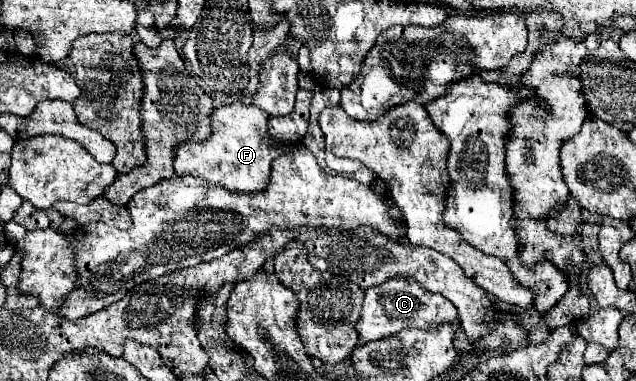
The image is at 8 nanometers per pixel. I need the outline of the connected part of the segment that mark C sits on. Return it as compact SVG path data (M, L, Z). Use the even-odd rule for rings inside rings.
M400 276L400 278L388 280L386 284L368 288L364 292L364 306L362 306L362 312L360 312L360 318L354 330L358 332L358 338L362 338L364 342L372 342L372 340L394 336L402 328L436 328L444 322L450 322L458 328L454 344L464 352L472 352L472 344L468 342L464 330L460 328L458 310L454 308L454 304L434 292L426 292L426 288L410 280L410 276Z

